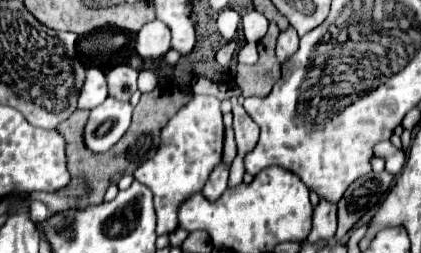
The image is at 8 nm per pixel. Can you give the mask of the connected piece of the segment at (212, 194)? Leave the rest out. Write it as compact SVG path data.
M223 163L211 173L205 189L203 189L203 197L207 197L207 201L217 201L223 191L227 189L227 177L229 177L229 167L225 167Z

